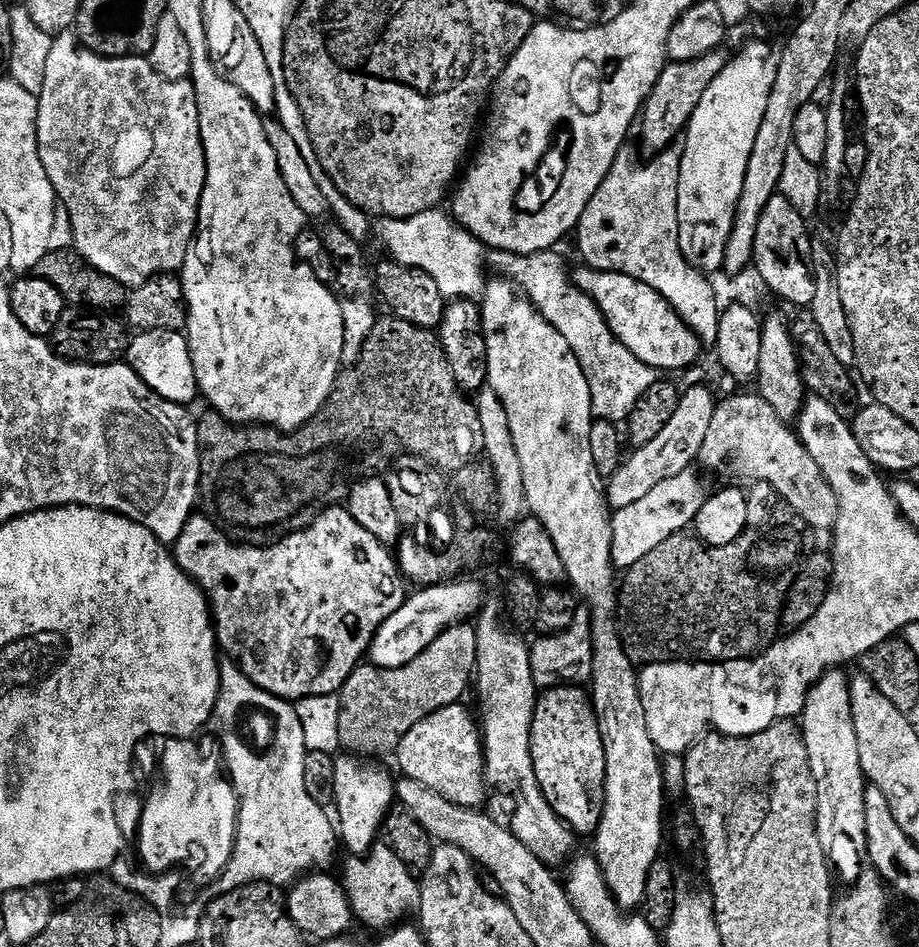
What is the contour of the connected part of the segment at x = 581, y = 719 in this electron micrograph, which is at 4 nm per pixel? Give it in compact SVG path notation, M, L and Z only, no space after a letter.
M580 686L547 689L537 699L536 713L532 719L532 757L538 786L550 802L554 814L562 818L577 837L591 837L598 830L604 813L604 787L606 786L606 750L598 726L596 709L589 693Z

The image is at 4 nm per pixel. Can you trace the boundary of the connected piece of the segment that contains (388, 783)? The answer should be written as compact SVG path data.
M340 754L334 764L334 816L338 821L338 836L352 854L364 854L377 843L384 827L384 819L393 811L396 784L383 768L383 763L355 754Z

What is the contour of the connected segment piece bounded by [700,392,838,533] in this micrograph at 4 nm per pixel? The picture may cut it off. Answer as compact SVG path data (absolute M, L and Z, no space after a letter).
M759 393L736 394L717 403L706 442L700 455L708 468L720 468L732 463L733 468L753 481L770 482L796 515L817 533L835 529L838 518L838 498L830 490L830 482L818 470L818 462L810 458L806 446L795 431L774 414L774 408Z

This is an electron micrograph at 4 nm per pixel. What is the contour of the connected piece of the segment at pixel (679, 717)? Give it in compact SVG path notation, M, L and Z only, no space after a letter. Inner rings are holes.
M684 662L674 664L645 664L639 669L640 697L642 698L642 710L646 712L646 730L650 730L650 738L655 742L657 749L664 754L684 754L688 749L701 739L702 734L709 731L708 723L712 723L713 729L729 736L741 735L742 716L732 704L727 704L730 688L728 685L729 673L723 672L723 667L713 666L708 662L700 662L695 665L696 673L688 676L689 665Z

